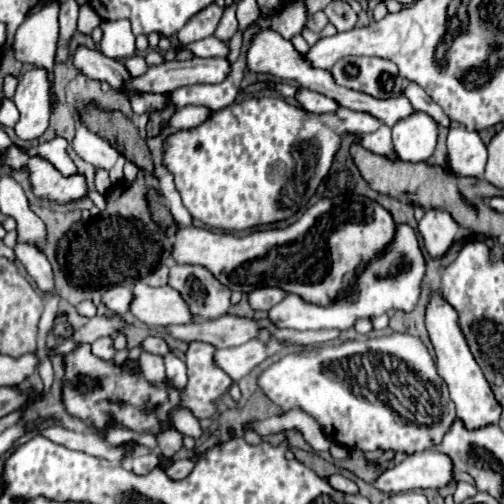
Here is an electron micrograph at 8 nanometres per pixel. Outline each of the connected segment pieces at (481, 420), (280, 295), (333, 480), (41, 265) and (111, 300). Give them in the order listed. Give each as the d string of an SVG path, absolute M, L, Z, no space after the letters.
M430 294L428 304L426 304L426 312L424 312L424 322L426 322L426 330L436 354L436 366L438 366L438 374L440 378L448 384L452 402L456 404L456 416L464 420L466 428L482 428L488 424L496 424L500 420L500 404L496 402L490 384L486 382L480 366L476 364L464 334L460 332L460 324L458 324L458 312L444 300L444 296L440 294Z
M258 288L256 292L252 292L248 296L250 306L254 310L270 310L272 306L276 306L284 298L286 298L286 292L282 288Z
M340 474L330 476L328 482L330 482L336 490L340 490L340 492L344 492L344 494L358 494L358 486L356 486L352 480L348 480L348 478L340 476Z
M18 243L14 247L17 261L22 264L29 277L36 282L36 286L44 292L54 290L54 276L52 266L46 256L34 244Z
M118 284L118 286L112 286L112 288L104 290L102 300L104 300L104 304L106 304L112 312L116 312L116 314L122 316L122 314L126 314L126 312L130 310L130 304L132 304L132 290L130 290L128 286Z

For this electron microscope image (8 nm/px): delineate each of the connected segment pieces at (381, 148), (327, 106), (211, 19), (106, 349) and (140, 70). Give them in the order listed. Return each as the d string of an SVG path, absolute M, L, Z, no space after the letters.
M382 124L376 132L372 134L356 134L356 138L360 140L360 144L370 150L370 152L376 152L376 154L384 154L384 156L390 156L390 158L396 158L394 150L392 150L392 138L390 138L390 128L386 124Z
M302 88L302 90L298 92L298 96L296 96L296 98L298 98L298 102L300 102L300 106L302 106L304 110L314 112L314 114L336 112L336 108L338 108L336 100L332 100L332 98L324 96L324 94L320 94L320 92L306 90L306 88Z
M214 6L202 8L196 16L192 16L192 20L188 20L188 24L184 24L184 28L178 32L178 40L182 44L190 44L212 36L220 18L222 18L222 8L214 8Z
M100 338L100 340L96 340L90 348L92 348L92 354L98 356L100 360L104 360L104 362L112 360L114 354L116 354L116 350L114 350L114 346L112 346L112 338Z
M136 54L136 56L132 56L132 58L126 58L124 60L124 68L132 74L132 76L140 76L140 74L144 74L146 72L146 60L144 60L144 56L140 56L140 54Z

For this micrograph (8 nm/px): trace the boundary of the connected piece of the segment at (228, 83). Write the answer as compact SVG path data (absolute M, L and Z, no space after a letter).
M249 26L244 31L240 56L232 64L230 74L224 82L220 82L220 84L194 84L194 86L178 88L172 92L172 104L176 104L176 106L186 106L186 104L206 106L212 112L234 104L238 90L240 90L240 80L247 70L246 52L256 30L258 27Z

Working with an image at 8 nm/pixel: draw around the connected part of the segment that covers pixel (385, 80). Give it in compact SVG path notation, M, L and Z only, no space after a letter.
M348 56L338 60L330 72L340 86L370 94L374 98L392 98L400 94L402 78L396 64L384 58Z

